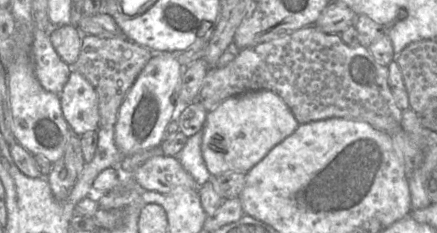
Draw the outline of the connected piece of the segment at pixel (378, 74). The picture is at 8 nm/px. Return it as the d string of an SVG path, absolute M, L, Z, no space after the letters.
M313 25L238 50L235 58L224 67L210 67L197 100L208 112L227 98L258 90L270 90L277 94L300 125L328 118L343 118L366 122L390 135L401 129L402 110L397 106L388 83L388 67L379 64L368 48L350 47L339 34L324 33Z

